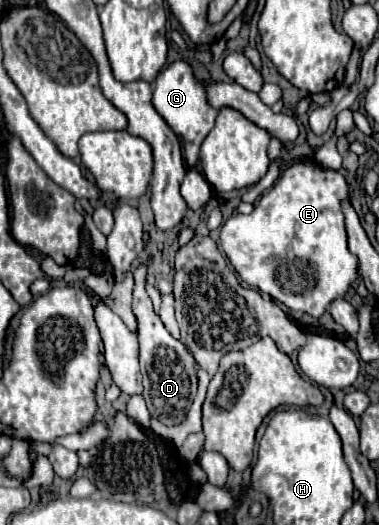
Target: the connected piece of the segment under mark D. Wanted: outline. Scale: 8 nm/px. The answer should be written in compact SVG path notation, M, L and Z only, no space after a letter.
M141 262L135 270L135 290L133 290L133 314L137 318L137 336L139 336L139 362L143 374L143 398L153 418L167 426L183 422L195 394L197 394L197 364L189 346L173 338L163 326L159 314L153 310L153 302L145 290L149 262Z

